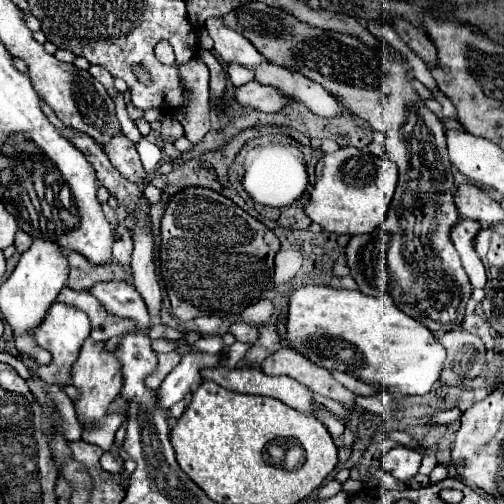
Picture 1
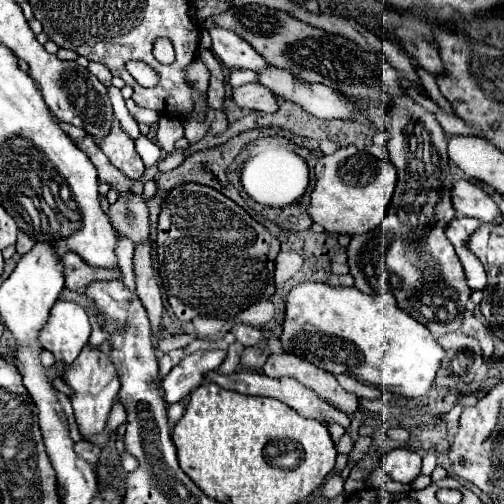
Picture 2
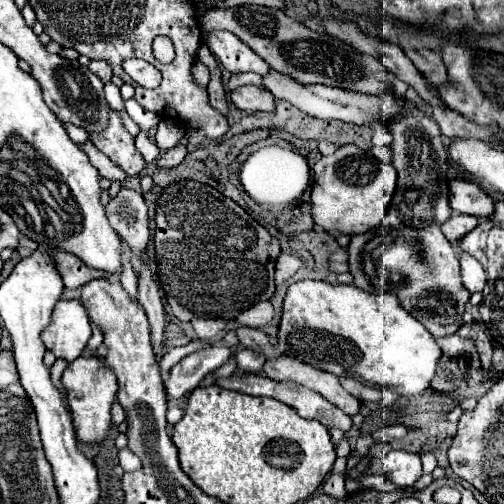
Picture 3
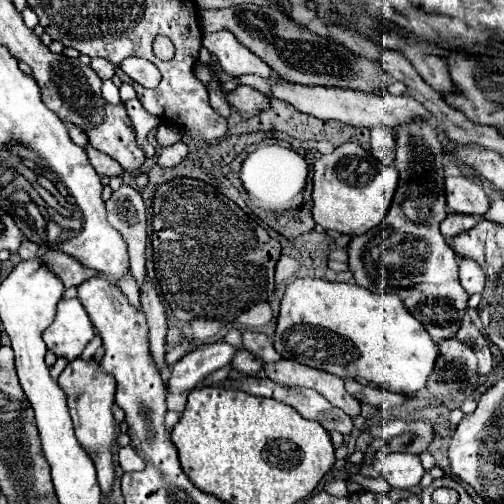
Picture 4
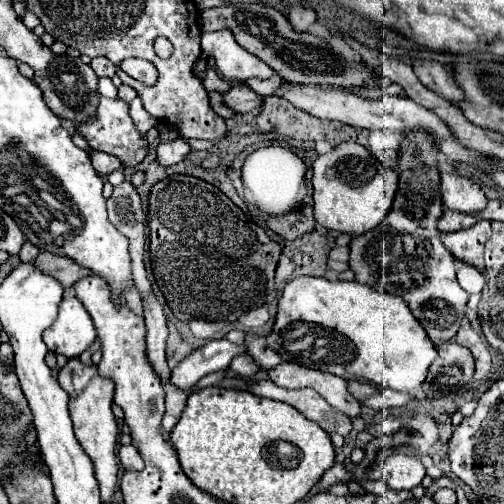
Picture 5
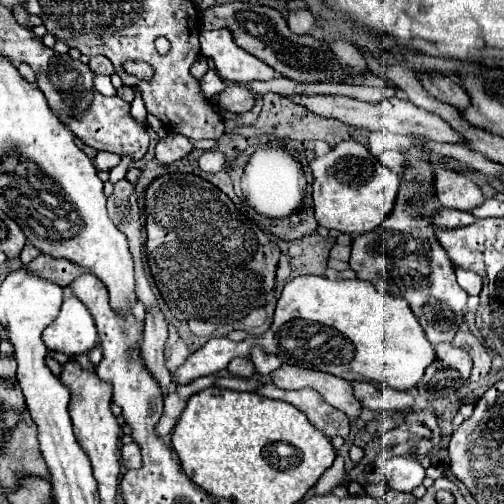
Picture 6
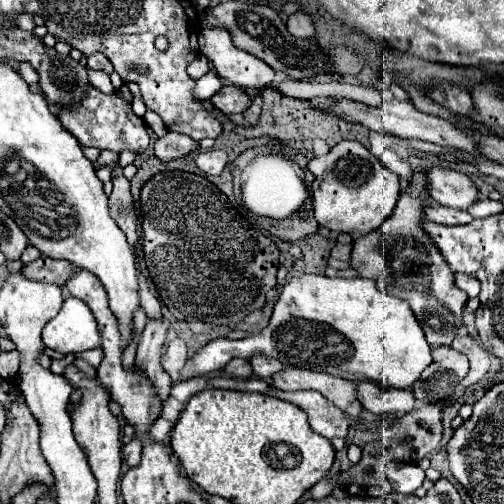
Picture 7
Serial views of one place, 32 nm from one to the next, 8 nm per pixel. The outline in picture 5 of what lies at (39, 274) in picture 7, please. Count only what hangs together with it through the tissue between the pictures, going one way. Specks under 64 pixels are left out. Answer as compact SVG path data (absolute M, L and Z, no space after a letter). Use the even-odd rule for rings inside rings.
M52 252L38 254L36 266L42 268L46 274L54 276L64 288L70 288L72 284L76 284L84 276L90 276L88 268L82 268L80 264L76 264L68 256L60 256L60 254L52 254Z

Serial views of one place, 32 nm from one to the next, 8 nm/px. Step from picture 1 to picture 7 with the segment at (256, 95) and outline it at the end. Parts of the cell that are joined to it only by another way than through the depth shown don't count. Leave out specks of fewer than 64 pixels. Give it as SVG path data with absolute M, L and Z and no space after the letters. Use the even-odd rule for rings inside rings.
M226 84L218 94L214 94L210 98L210 102L222 112L222 114L242 114L250 108L252 104L252 98L250 94L240 88L240 86L232 86L232 84Z

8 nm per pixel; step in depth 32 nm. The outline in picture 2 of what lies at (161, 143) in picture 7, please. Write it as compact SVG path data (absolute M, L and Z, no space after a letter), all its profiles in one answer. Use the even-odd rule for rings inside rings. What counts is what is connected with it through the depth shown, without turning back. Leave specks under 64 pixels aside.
M176 150L174 154L168 154L166 158L162 158L162 160L158 162L158 170L160 170L160 172L174 170L182 160L184 160L184 152L182 152L182 150Z

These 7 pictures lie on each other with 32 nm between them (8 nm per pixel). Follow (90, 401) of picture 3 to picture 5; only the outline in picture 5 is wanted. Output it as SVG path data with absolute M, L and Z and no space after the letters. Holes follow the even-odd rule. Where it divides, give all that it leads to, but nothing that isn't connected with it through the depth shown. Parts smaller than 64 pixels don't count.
M78 358L68 360L68 364L60 370L58 374L60 386L68 392L70 396L70 416L74 422L74 434L84 448L84 452L90 456L94 470L96 470L96 480L100 484L102 500L110 500L116 488L116 476L118 476L118 458L116 458L116 444L118 444L118 424L112 414L112 380L104 380L100 372L96 372L96 366L86 366Z

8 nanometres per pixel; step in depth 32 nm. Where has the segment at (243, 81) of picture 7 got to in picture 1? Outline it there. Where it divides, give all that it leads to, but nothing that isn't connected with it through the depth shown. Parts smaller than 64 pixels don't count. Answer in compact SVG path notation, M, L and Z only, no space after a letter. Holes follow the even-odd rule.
M208 18L206 20L206 30L214 40L214 50L220 54L220 58L230 64L238 62L246 68L256 68L258 64L264 62L264 56L236 30L224 26L222 18Z

